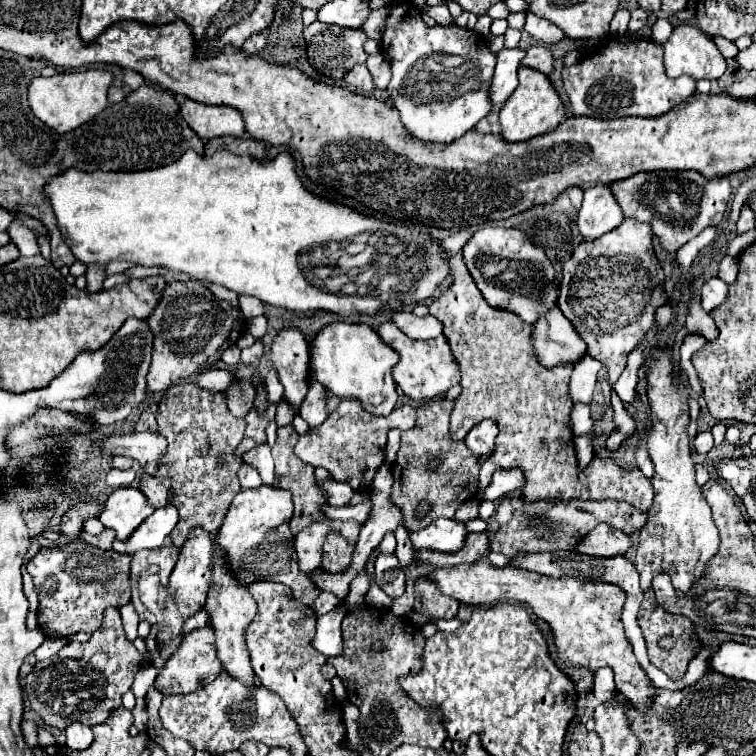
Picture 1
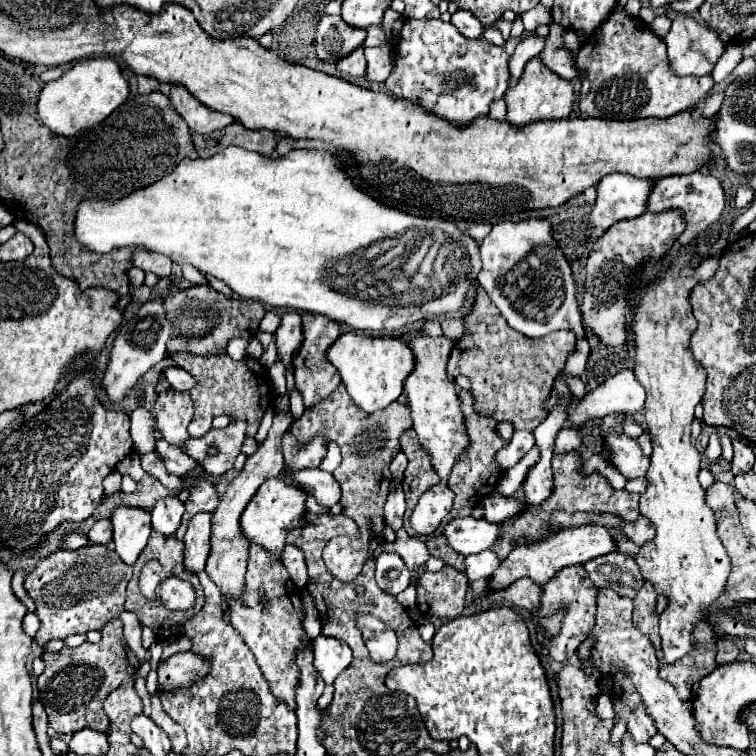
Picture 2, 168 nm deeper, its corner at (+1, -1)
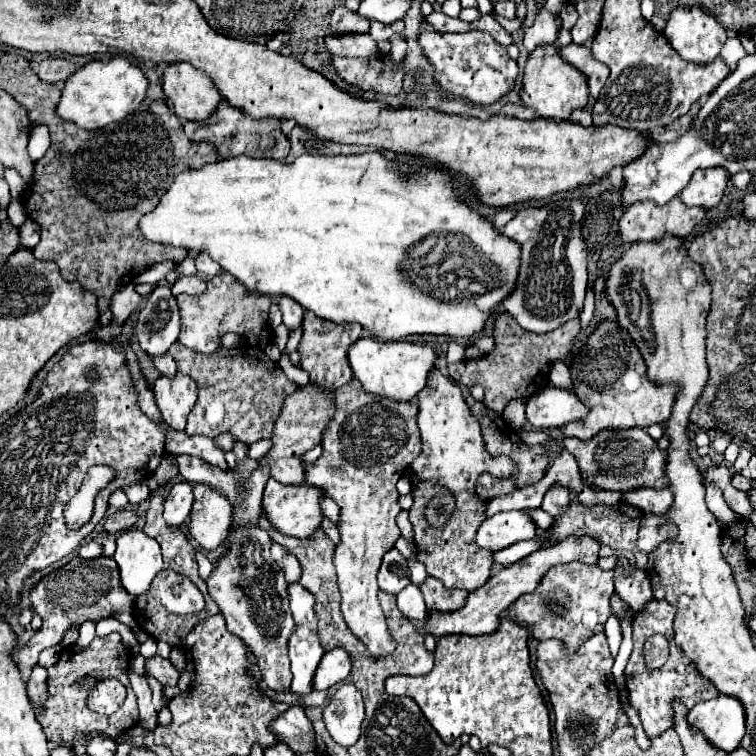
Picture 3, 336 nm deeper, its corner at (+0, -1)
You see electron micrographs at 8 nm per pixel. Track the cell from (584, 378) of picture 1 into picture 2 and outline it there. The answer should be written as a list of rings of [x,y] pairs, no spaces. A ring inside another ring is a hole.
[[[524,219],[518,223],[498,223],[480,243],[482,269],[478,283],[486,289],[490,301],[498,307],[508,325],[528,337],[540,337],[550,331],[568,329],[580,339],[586,335],[576,301],[574,279],[568,261],[550,235],[550,223],[544,219]]]

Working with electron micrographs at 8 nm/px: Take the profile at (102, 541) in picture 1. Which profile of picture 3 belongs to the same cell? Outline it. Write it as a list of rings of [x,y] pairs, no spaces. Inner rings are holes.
[[[127,509],[117,511],[115,515],[109,515],[105,519],[105,531],[111,533],[111,535],[115,535],[115,533],[121,533],[121,531],[133,529],[135,523],[137,523],[137,519],[139,519],[137,511],[127,511]]]

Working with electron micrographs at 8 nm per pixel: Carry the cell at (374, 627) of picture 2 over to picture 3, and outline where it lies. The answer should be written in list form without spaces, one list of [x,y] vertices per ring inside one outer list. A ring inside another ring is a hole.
[[[357,379],[349,381],[347,385],[339,387],[335,391],[335,417],[329,421],[329,427],[323,435],[323,453],[315,461],[315,465],[303,465],[305,479],[309,485],[323,487],[331,499],[341,509],[341,545],[335,549],[335,567],[339,575],[339,593],[341,593],[341,613],[347,623],[347,627],[353,631],[353,635],[365,643],[367,651],[373,657],[387,657],[393,653],[395,639],[387,631],[385,615],[381,611],[377,593],[377,573],[381,567],[383,555],[393,549],[395,541],[401,537],[401,531],[395,523],[395,517],[399,515],[401,507],[397,503],[397,479],[401,473],[413,463],[413,459],[421,453],[421,439],[419,439],[419,427],[417,427],[417,405],[415,403],[397,403],[389,401],[387,397],[371,395],[367,393]]]

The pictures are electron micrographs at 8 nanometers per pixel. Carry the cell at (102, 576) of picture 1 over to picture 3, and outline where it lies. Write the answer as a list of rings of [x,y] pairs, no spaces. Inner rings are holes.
[[[73,557],[65,567],[49,573],[37,583],[37,587],[31,591],[31,603],[35,613],[41,615],[43,625],[31,637],[29,645],[13,653],[13,661],[17,663],[25,683],[31,675],[33,666],[37,664],[39,653],[45,647],[57,645],[63,639],[65,631],[69,631],[73,625],[81,625],[85,621],[97,623],[105,617],[111,617],[113,611],[129,611],[133,607],[133,603],[129,603],[129,595],[125,595],[119,583],[117,563],[111,557],[99,557],[99,559]]]

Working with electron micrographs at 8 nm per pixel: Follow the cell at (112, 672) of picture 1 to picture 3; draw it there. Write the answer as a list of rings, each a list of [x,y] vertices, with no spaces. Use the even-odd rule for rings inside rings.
[[[111,633],[105,637],[95,637],[89,647],[65,647],[59,655],[59,661],[49,667],[49,679],[47,679],[47,703],[43,709],[35,713],[37,721],[41,723],[47,739],[51,743],[63,745],[69,741],[79,741],[89,737],[91,733],[105,733],[107,737],[117,737],[117,733],[131,729],[139,721],[139,711],[137,711],[137,699],[129,687],[129,677],[127,677],[127,667],[131,663],[131,651],[123,645],[119,633]],[[97,679],[119,679],[127,687],[127,699],[125,705],[113,713],[113,715],[99,715],[89,711],[85,699],[89,695],[89,687],[97,683]]]

